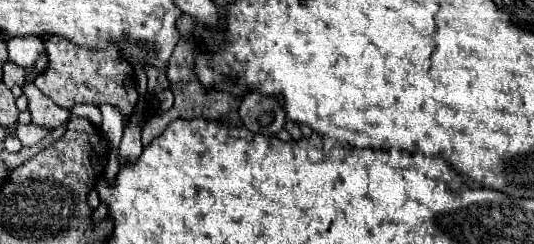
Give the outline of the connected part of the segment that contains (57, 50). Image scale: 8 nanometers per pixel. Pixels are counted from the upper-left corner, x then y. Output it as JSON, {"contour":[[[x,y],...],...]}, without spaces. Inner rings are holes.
{"contour":[[[41,35],[45,53],[47,53],[47,69],[35,77],[35,87],[47,95],[55,105],[63,109],[71,109],[77,103],[91,105],[117,105],[125,119],[131,117],[137,105],[137,87],[135,87],[135,71],[129,61],[119,53],[115,43],[109,43],[103,51],[91,51],[89,47],[75,47],[75,43],[67,43],[67,39],[59,35]]]}

